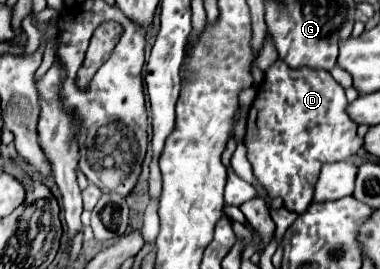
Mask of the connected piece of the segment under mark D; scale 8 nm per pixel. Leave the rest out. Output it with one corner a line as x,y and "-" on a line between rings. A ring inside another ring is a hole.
282,60
272,64
272,68
266,72
258,96
248,112
244,146
248,148
248,162
252,164
252,172
258,178
260,186
270,198
282,198
286,210
298,214
306,212
312,202
314,184
318,180
322,164
346,160
364,146
364,140
356,134
358,124
348,118
346,108
348,102
344,96
344,88
330,76
330,72
310,68
290,70

